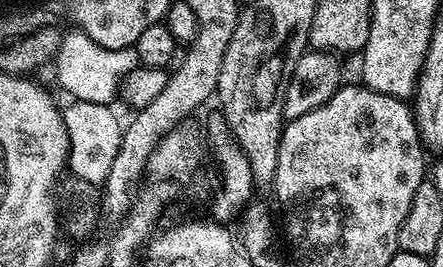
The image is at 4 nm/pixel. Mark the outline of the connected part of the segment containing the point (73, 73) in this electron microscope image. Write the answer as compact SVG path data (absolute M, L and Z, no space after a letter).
M68 30L59 43L59 52L53 60L55 75L59 83L68 91L72 100L110 104L118 96L119 85L124 76L139 66L139 58L134 47L125 49L105 49L97 45L84 31Z

